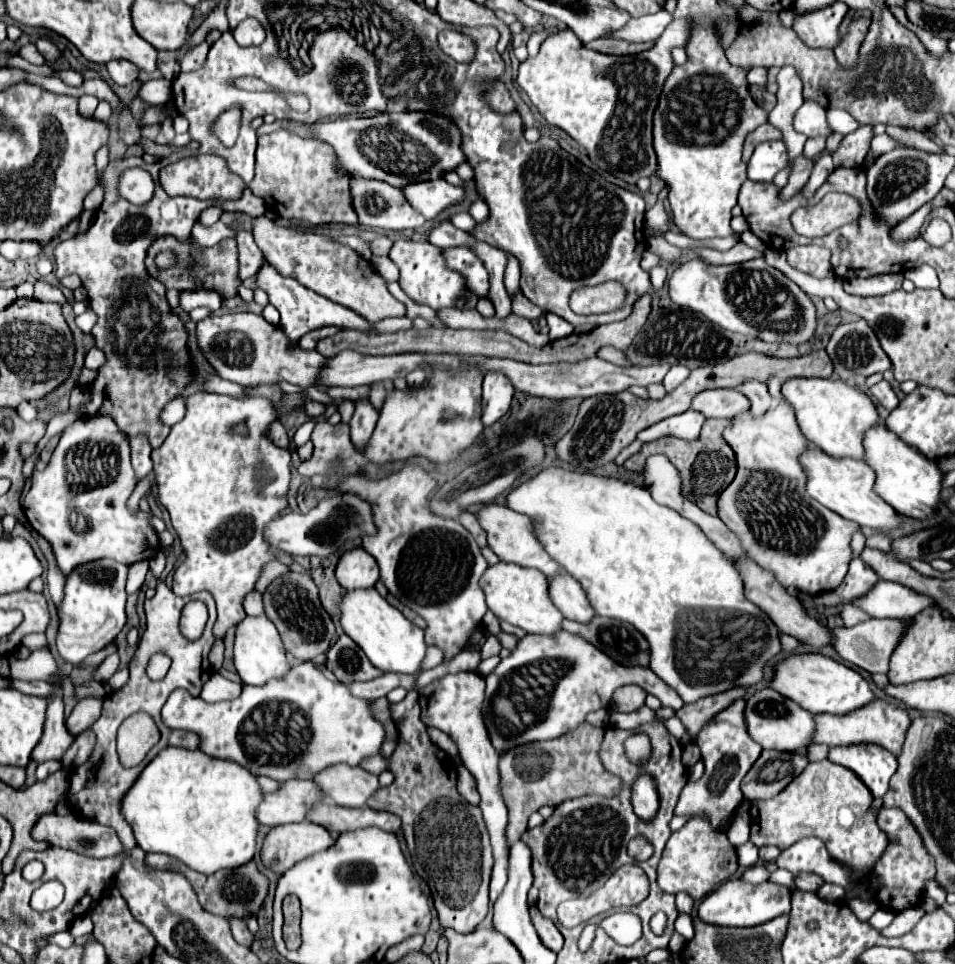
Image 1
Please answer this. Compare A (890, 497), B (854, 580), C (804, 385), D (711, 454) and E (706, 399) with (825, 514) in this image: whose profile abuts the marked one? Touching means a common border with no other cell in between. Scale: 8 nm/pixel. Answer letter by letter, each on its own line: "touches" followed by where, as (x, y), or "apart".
A: apart
B: touches (840, 584)
C: touches (797, 421)
D: touches (735, 464)
E: touches (739, 413)

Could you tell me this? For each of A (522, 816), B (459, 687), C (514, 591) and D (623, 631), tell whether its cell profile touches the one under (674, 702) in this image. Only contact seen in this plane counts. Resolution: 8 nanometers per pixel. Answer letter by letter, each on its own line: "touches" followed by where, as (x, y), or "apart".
A: touches (543, 740)
B: touches (484, 720)
C: touches (543, 633)
D: touches (602, 650)

